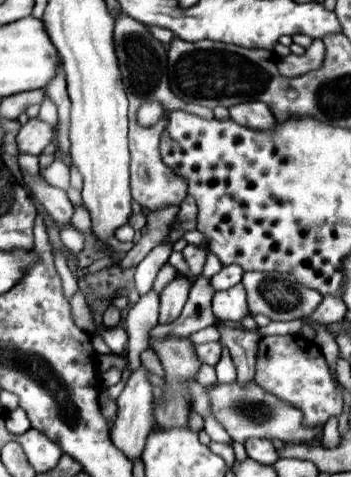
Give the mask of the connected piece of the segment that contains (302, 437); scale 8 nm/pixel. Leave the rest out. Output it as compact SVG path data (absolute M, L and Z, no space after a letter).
M217 383L213 389L209 389L211 409L215 413L215 419L225 427L225 431L235 439L245 443L249 437L265 437L265 439L281 439L281 441L311 441L315 435L323 431L323 427L307 429L303 427L303 413L297 407L287 405L285 401L265 393L255 383L245 387L239 387L237 383Z

